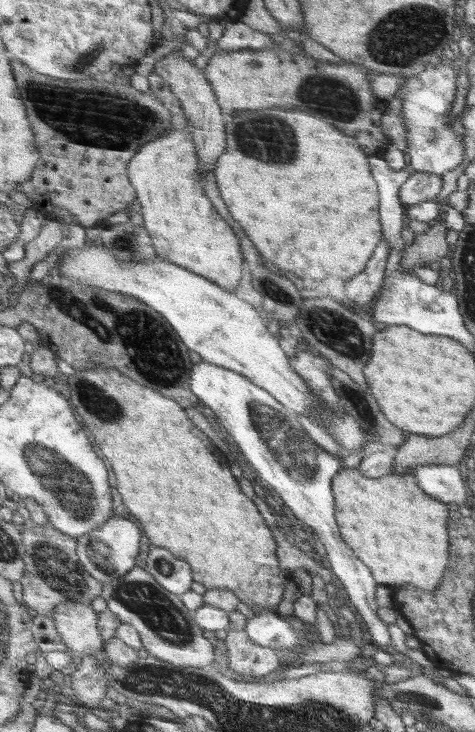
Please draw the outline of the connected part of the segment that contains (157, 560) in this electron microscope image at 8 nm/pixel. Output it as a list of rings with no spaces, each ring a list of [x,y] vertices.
[[[151,546],[146,558],[146,572],[172,594],[179,596],[190,590],[193,572],[188,563],[170,549]]]

